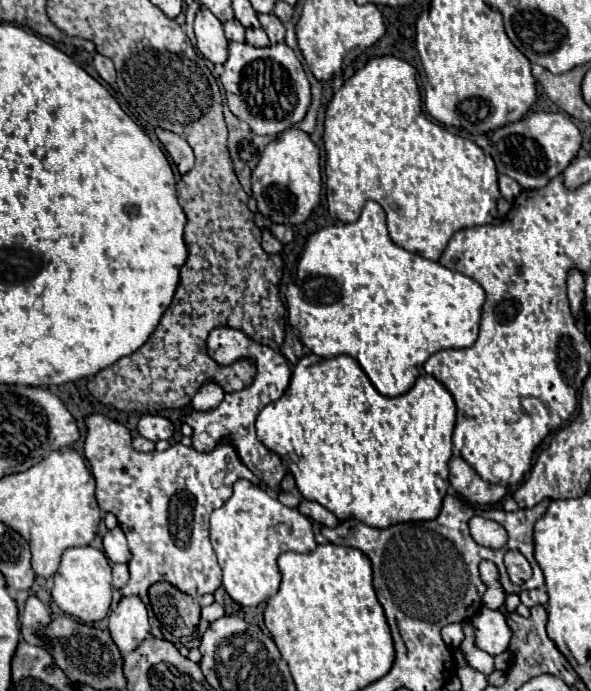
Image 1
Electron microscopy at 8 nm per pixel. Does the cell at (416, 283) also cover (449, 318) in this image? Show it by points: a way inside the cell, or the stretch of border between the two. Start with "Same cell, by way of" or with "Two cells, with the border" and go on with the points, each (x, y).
Same cell, by way of (427, 299), (452, 316)

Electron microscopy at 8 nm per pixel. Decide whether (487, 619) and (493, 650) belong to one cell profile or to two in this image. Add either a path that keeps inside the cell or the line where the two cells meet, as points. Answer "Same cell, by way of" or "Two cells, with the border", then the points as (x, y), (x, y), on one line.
Same cell, by way of (491, 650)

